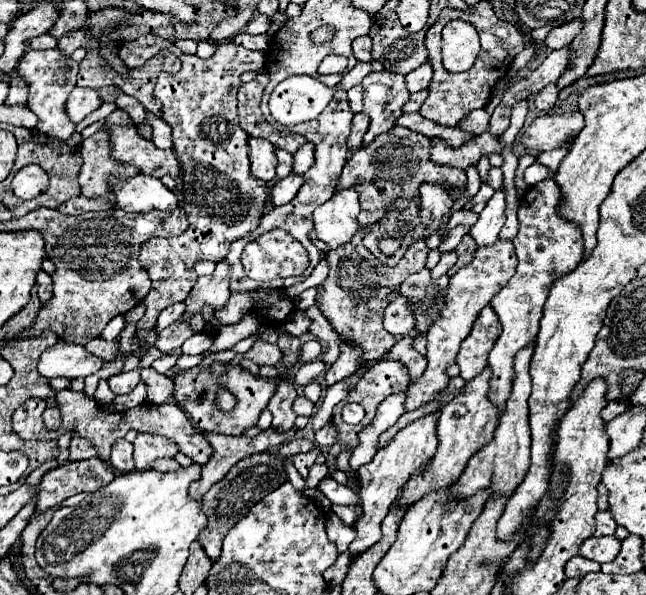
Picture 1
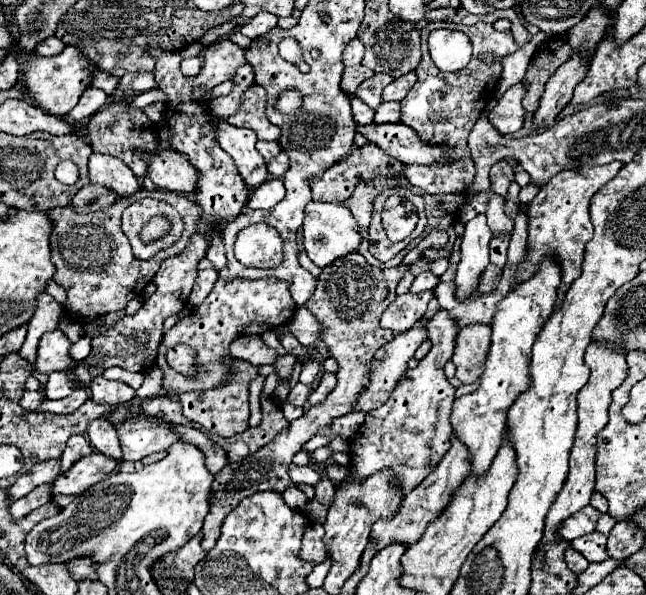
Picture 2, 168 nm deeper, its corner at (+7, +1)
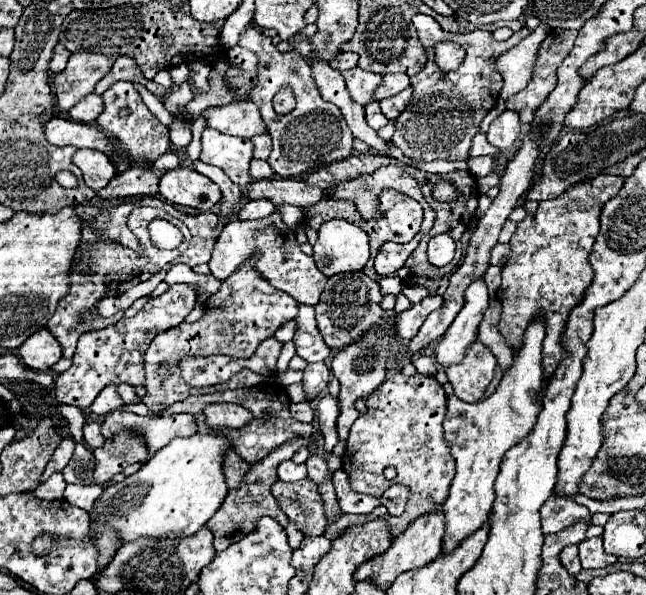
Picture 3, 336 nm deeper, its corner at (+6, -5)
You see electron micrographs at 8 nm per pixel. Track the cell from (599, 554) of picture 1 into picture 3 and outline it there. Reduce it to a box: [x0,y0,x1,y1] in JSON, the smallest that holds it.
[578,538,618,568]

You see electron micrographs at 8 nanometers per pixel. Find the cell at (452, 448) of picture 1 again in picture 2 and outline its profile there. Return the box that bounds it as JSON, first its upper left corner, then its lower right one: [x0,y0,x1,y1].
[371,436,469,550]

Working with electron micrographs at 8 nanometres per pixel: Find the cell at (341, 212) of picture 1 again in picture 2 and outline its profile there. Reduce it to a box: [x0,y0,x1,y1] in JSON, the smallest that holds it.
[303,202,361,268]

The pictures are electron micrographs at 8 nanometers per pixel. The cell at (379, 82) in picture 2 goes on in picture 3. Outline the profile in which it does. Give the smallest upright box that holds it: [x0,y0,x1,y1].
[374,74,410,102]

